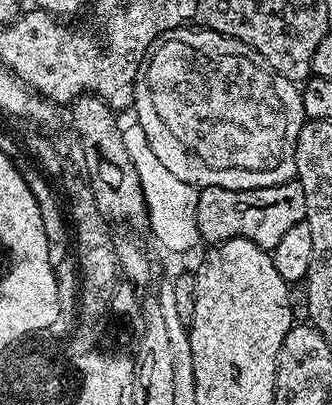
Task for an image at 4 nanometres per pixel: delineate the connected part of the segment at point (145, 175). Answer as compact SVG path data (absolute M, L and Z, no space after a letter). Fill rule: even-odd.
M135 121L129 123L130 125L125 124L121 128L123 144L126 153L134 162L134 169L137 170L142 185L143 197L147 203L148 229L151 229L155 239L166 250L172 253L184 253L201 242L196 219L199 190L179 180L162 161L158 161L139 123Z

